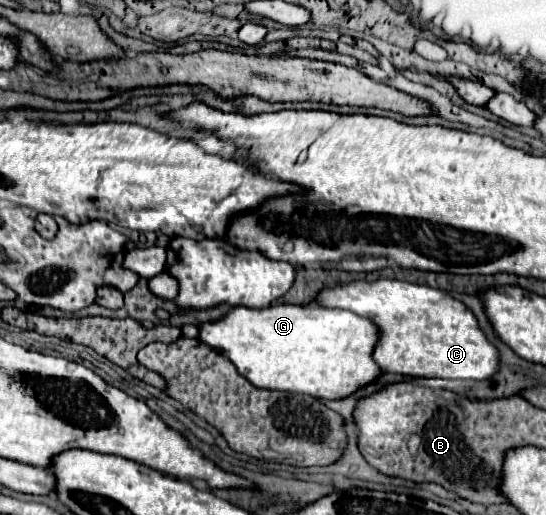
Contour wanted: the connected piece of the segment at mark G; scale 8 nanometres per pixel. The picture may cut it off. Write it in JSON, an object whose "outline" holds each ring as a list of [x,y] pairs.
{"outline":[[[273,305],[265,309],[233,307],[221,321],[201,325],[199,339],[231,359],[243,377],[263,389],[307,393],[317,399],[345,399],[375,383],[383,375],[379,365],[373,361],[379,327],[367,317],[359,317],[343,309],[329,309],[321,305]]]}

